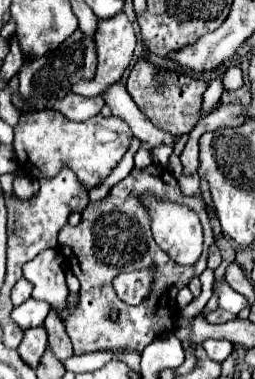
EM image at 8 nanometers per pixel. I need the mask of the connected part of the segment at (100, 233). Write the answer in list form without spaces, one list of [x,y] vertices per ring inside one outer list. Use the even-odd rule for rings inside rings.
[[[156,163],[148,165],[146,169],[132,169],[126,179],[122,179],[118,185],[110,189],[110,193],[98,203],[98,213],[96,215],[96,201],[88,203],[88,207],[82,211],[82,221],[72,227],[66,225],[62,227],[58,235],[58,249],[64,253],[72,273],[80,281],[80,301],[76,307],[70,311],[66,317],[66,331],[72,339],[74,353],[84,355],[92,351],[138,351],[142,353],[146,345],[150,345],[154,339],[172,333],[174,323],[176,323],[176,301],[174,293],[190,283],[192,277],[198,277],[206,269],[206,259],[208,259],[208,247],[214,243],[214,235],[210,229],[210,221],[205,209],[205,205],[200,197],[188,197],[182,195],[178,181],[172,177],[172,173]],[[142,191],[154,191],[160,197],[174,199],[176,203],[188,205],[199,216],[203,235],[203,251],[198,259],[198,263],[186,267],[178,265],[172,261],[152,239],[150,225],[148,225],[148,213],[146,209],[138,203],[138,193]],[[110,213],[122,213],[122,215],[110,215]],[[148,265],[156,265],[156,279],[152,287],[152,295],[138,307],[130,307],[122,303],[114,289],[112,289],[112,279],[114,275],[122,271],[136,271],[144,269]],[[118,311],[118,321],[110,319],[110,313]]]

